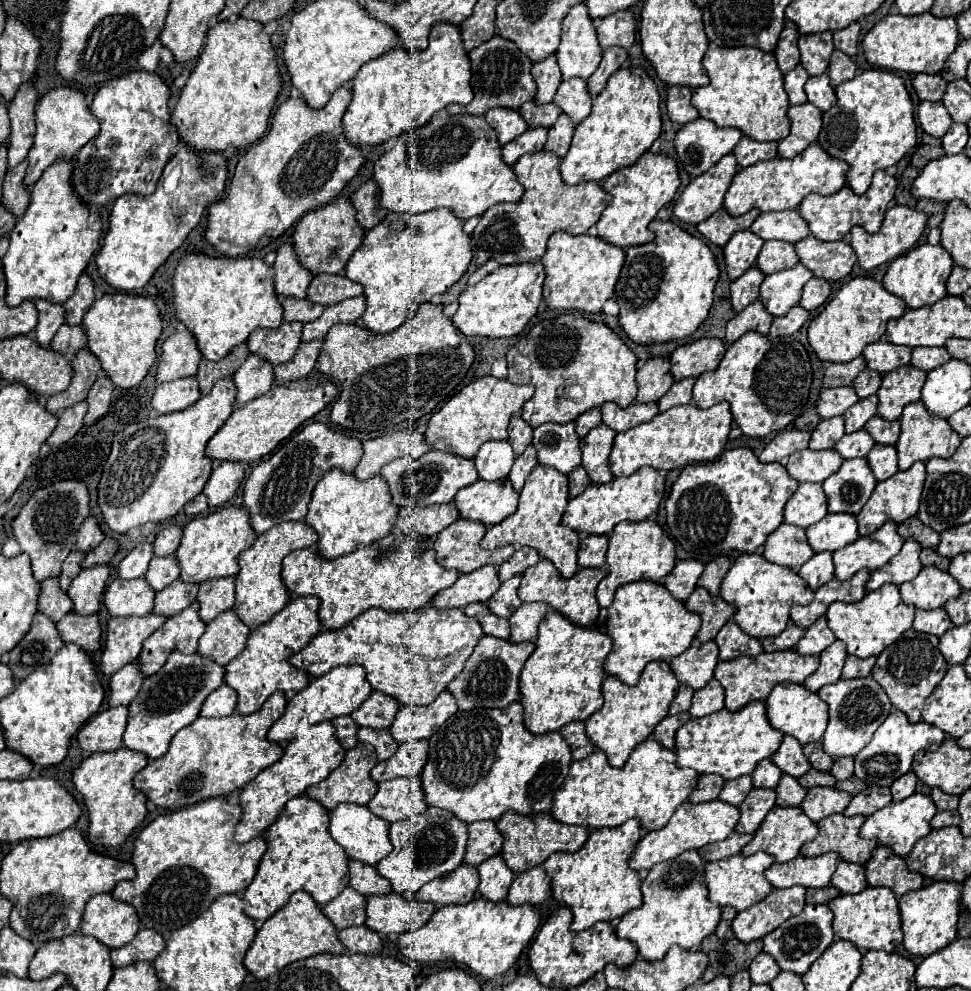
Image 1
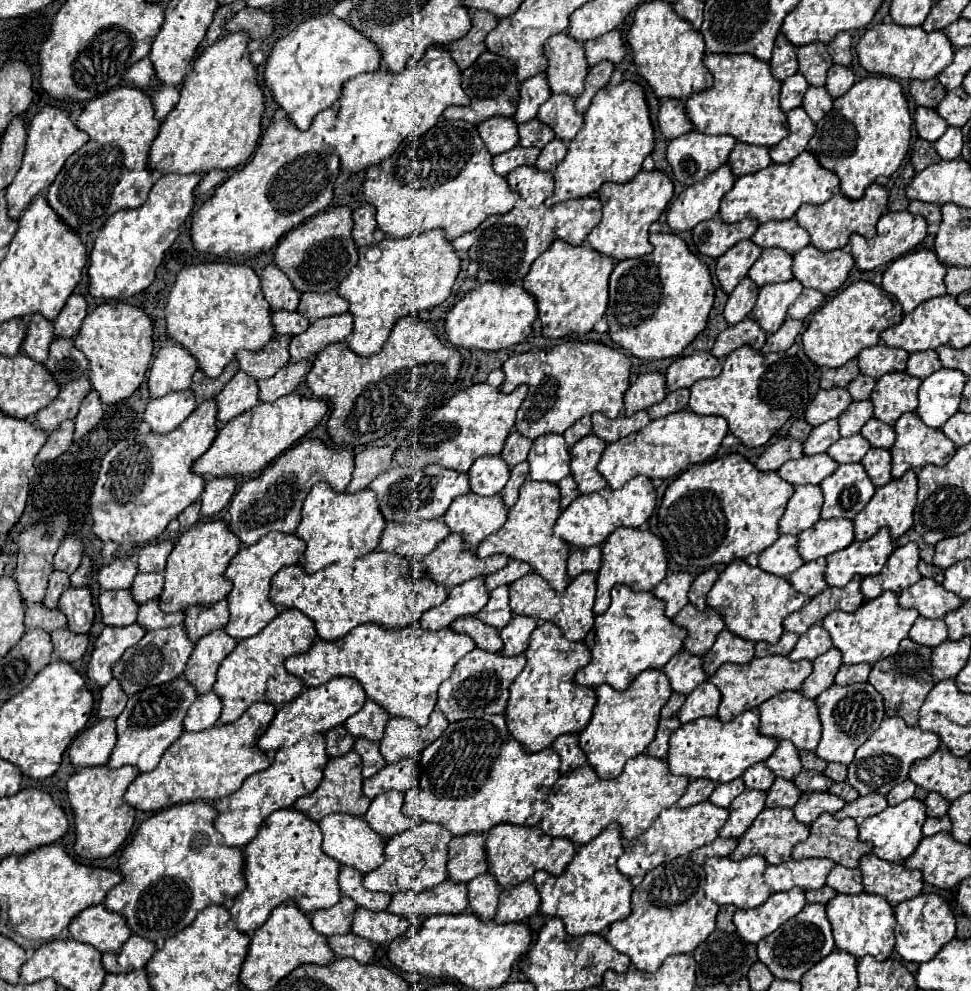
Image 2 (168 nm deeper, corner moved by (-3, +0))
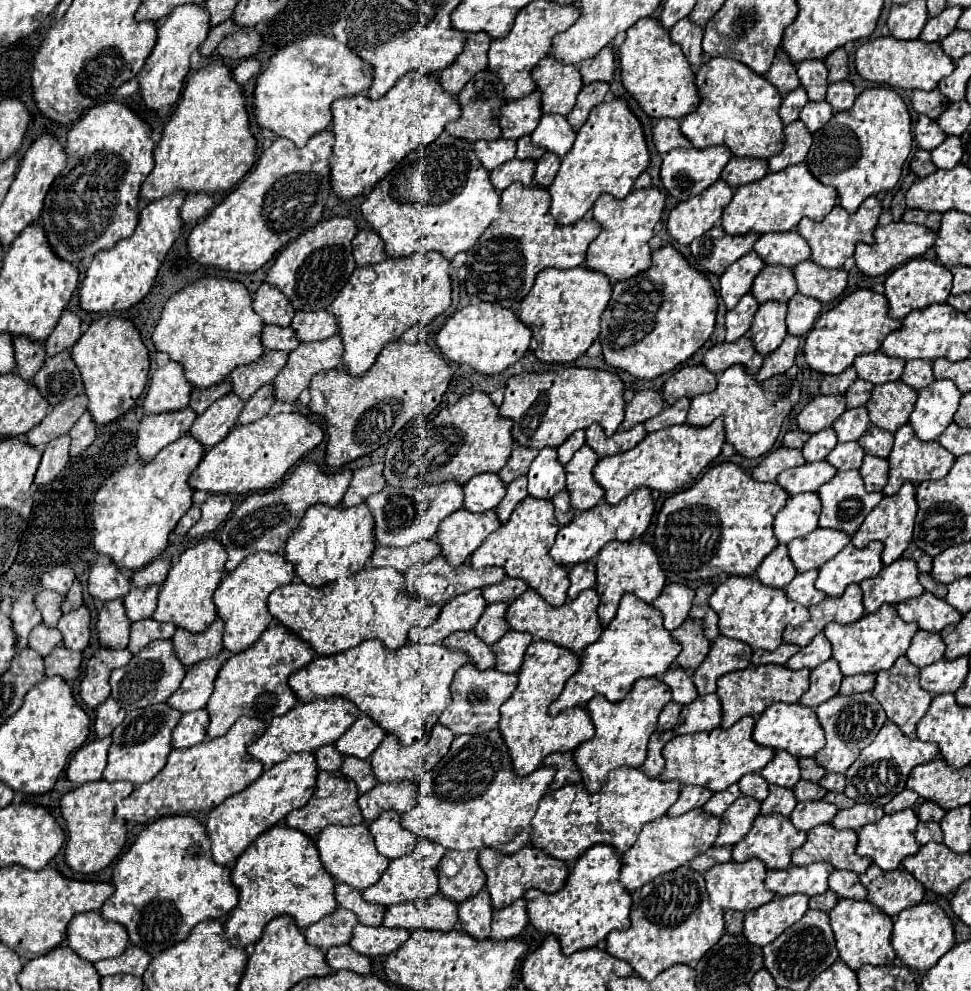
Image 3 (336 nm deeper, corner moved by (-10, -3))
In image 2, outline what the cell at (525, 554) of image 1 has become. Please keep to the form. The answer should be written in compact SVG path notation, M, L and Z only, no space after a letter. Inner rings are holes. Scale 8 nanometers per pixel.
M510 560L502 570L486 576L486 588L488 590L494 590L494 588L498 588L502 584L512 584L514 580L522 578L528 572L532 572L532 566L530 564L524 564L520 560Z

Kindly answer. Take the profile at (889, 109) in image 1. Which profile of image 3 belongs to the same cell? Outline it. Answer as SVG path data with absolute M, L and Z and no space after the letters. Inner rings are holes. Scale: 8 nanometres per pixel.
M869 87L861 95L857 95L853 109L835 113L823 129L813 133L813 145L805 159L805 165L811 175L815 175L815 179L837 191L839 205L847 213L855 213L867 197L877 195L879 191L889 191L897 185L901 177L901 167L911 151L911 143L911 117L903 99L889 87Z

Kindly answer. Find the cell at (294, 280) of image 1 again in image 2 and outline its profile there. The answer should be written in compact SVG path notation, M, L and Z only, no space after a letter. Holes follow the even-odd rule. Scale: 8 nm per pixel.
M268 264L262 272L262 290L272 310L296 310L300 302L300 292L292 288L292 282L276 264Z

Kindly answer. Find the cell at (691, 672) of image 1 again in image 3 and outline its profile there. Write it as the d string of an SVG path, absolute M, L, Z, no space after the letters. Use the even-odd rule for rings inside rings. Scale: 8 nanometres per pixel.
M671 665L667 669L665 683L671 689L671 701L675 701L675 703L687 705L687 703L691 703L697 697L691 673L689 671L681 671L681 667L677 667L677 665Z

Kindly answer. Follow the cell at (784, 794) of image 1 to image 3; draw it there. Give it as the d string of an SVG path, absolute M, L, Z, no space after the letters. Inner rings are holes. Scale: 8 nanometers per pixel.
M769 785L769 795L767 799L761 803L761 813L763 815L771 815L771 813L781 813L785 817L791 815L791 811L795 809L797 801L791 789L783 789L779 785Z

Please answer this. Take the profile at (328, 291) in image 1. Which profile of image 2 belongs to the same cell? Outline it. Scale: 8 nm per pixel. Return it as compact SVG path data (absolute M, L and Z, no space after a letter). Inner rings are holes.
M304 292L298 306L298 312L308 316L310 322L316 322L324 316L342 314L346 310L348 300L344 300L338 292Z

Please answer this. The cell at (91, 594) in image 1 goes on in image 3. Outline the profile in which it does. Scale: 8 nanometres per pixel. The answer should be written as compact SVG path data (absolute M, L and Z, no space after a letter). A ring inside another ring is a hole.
M85 605L65 613L57 623L57 629L63 633L63 647L69 651L83 651L89 643L89 623L91 615Z

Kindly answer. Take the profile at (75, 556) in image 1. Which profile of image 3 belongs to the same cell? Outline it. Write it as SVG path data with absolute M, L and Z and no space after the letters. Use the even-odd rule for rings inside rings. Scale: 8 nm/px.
M39 591L35 595L35 607L43 615L43 625L47 625L47 627L57 625L59 617L61 617L61 601L63 599L65 599L65 595L59 595L53 591Z

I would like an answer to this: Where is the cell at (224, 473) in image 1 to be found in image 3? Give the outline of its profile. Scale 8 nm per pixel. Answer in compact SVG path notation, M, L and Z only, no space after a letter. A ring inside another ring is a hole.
M209 495L207 501L201 505L201 519L187 531L189 539L205 537L213 533L231 513L233 503L227 495Z

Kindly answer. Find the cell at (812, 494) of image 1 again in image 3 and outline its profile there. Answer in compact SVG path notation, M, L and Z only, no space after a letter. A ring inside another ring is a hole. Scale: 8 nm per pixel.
M801 493L789 497L785 507L775 515L773 531L777 541L787 545L797 537L815 531L819 513L821 513L821 501L817 493Z

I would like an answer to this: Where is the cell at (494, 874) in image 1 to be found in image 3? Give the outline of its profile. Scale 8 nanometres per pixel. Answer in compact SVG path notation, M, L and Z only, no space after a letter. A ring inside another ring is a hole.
M481 891L475 899L467 899L463 903L459 903L459 927L461 931L465 931L467 935L475 937L475 939L487 939L489 931L491 931L491 899L485 891Z

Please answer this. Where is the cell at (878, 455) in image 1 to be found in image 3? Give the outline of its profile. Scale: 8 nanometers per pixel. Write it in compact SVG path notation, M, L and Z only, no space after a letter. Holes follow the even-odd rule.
M865 455L859 473L863 477L863 483L865 483L867 491L881 491L883 485L887 483L889 463L885 459L879 459L879 457L873 457L873 455Z

